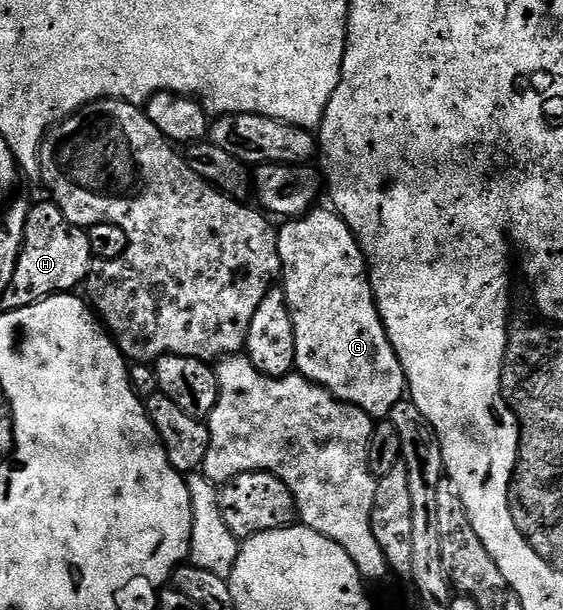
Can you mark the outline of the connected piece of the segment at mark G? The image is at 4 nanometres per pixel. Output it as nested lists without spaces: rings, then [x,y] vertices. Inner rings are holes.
[[[315,208],[309,214],[302,218],[292,218],[283,221],[277,227],[278,232],[278,251],[280,252],[280,264],[282,265],[282,273],[280,275],[280,289],[284,292],[286,303],[288,304],[288,312],[292,316],[292,332],[296,340],[296,356],[294,357],[294,368],[297,373],[304,375],[310,382],[322,386],[334,398],[339,398],[342,402],[360,408],[364,412],[368,412],[371,418],[375,420],[389,419],[392,408],[397,402],[404,398],[408,387],[406,377],[404,376],[404,368],[400,364],[400,360],[396,356],[396,352],[392,348],[392,344],[386,335],[384,324],[380,320],[380,312],[378,311],[378,301],[374,299],[374,293],[370,287],[370,271],[366,264],[366,255],[362,252],[362,246],[356,240],[356,236],[348,228],[348,224],[342,218],[341,214],[333,208]]]

